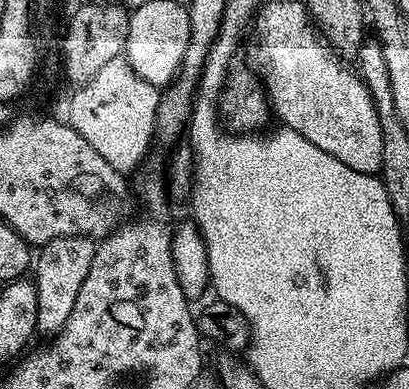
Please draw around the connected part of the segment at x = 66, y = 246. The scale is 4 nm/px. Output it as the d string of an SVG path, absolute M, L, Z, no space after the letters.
M88 237L56 239L39 248L34 259L34 282L38 293L37 332L55 333L64 326L70 309L74 309L78 289L82 289L82 281L86 281L86 273L90 273L90 265L95 252L93 240Z

